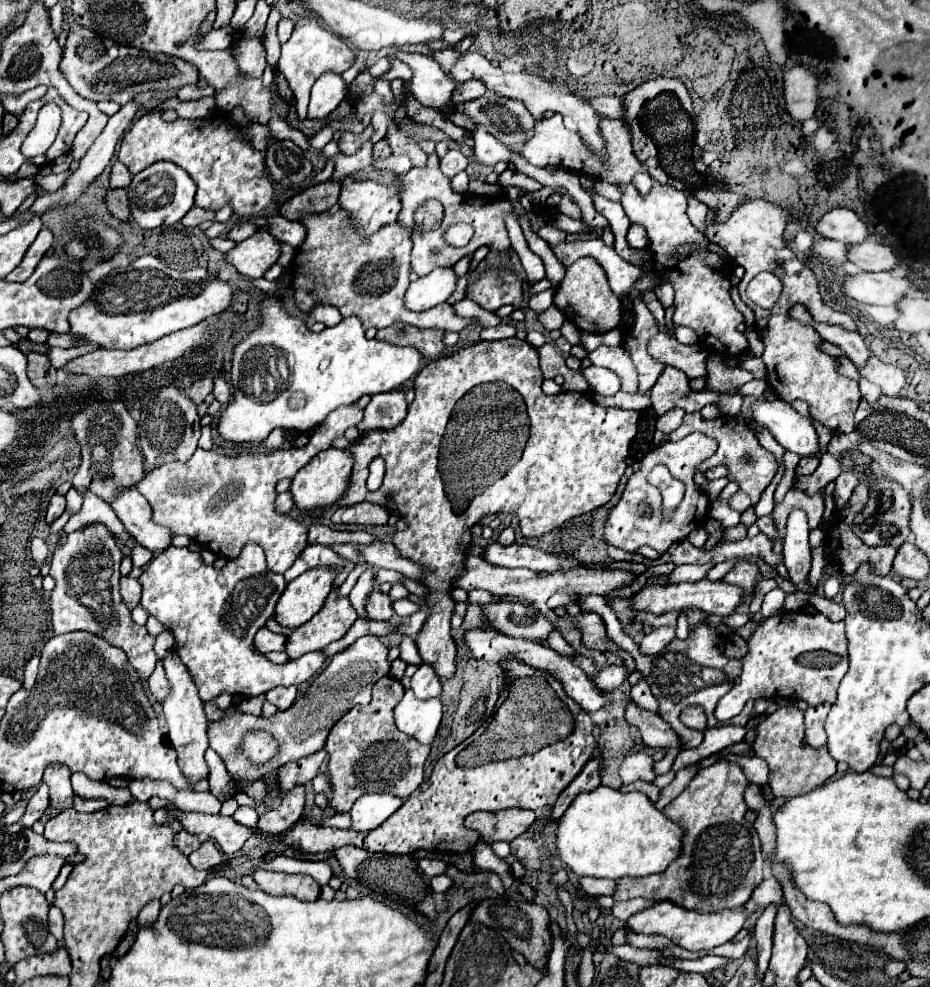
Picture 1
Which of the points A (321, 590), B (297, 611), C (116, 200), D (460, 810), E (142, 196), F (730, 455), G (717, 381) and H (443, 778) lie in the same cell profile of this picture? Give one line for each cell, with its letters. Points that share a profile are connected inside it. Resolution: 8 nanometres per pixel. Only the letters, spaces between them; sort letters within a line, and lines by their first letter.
A B
C
D H
E
F
G

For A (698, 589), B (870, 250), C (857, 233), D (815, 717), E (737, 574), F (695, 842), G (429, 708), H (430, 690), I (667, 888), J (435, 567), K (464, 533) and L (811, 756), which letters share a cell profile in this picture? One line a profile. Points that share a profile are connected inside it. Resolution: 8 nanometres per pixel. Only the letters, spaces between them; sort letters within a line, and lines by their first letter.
A
B
C
D
E
F I
G
H
J K
L

